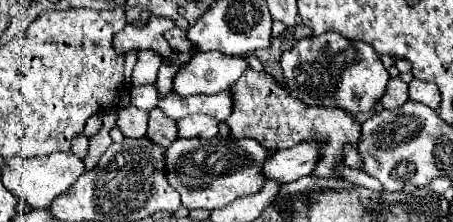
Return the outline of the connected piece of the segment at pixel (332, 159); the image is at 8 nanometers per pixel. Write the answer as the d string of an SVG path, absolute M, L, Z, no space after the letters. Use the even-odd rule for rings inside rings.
M252 68L246 70L242 78L236 84L232 84L230 92L234 94L234 108L226 124L230 126L234 138L254 138L268 150L290 148L306 140L326 142L322 158L314 168L312 176L332 178L332 166L336 162L342 162L342 146L346 142L356 146L360 138L360 124L354 124L346 110L306 106L304 102L294 98L288 88L276 84L274 78L268 76L266 72L256 72Z

